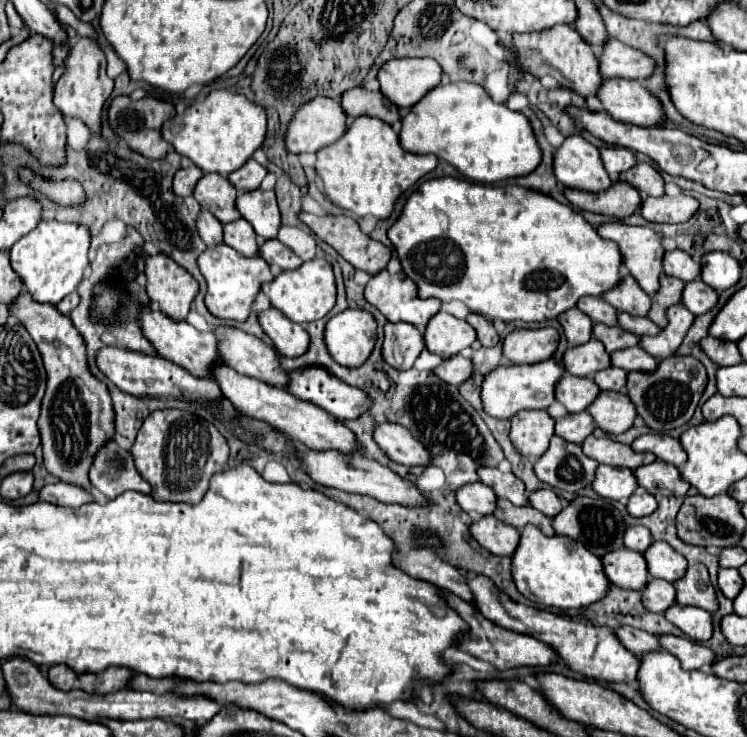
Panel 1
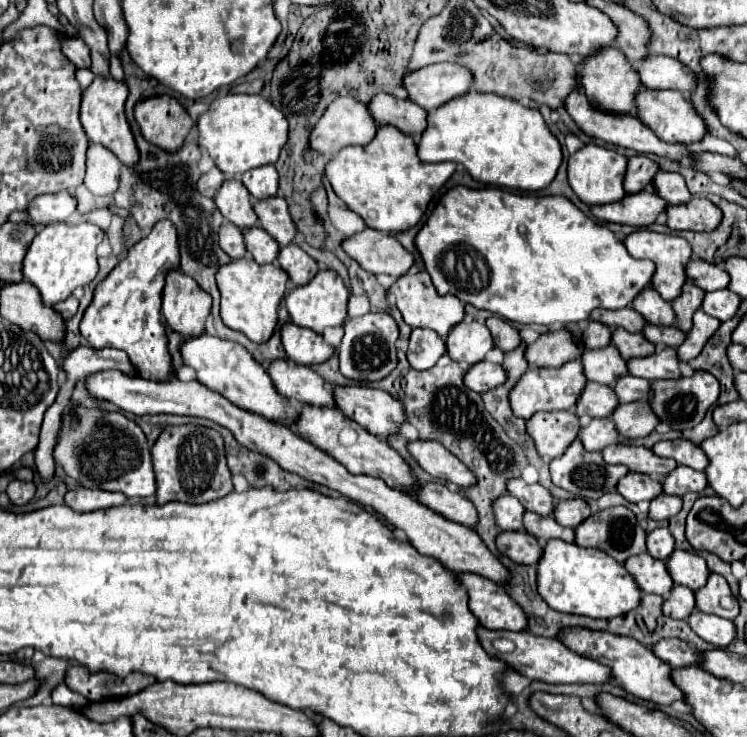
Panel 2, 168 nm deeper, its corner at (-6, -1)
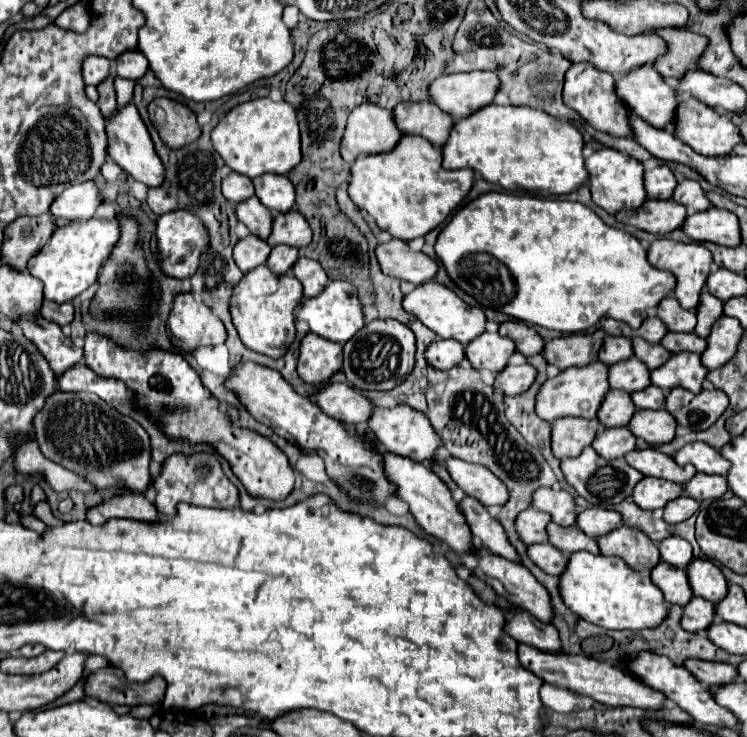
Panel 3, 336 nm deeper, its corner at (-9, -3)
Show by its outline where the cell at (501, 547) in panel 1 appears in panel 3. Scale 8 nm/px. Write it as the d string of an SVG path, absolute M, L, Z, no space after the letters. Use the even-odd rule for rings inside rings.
M548 542L530 544L526 554L538 568L542 568L546 574L552 574L552 576L560 576L560 572L564 570L564 564L568 560L566 554L562 554L558 548L554 548Z

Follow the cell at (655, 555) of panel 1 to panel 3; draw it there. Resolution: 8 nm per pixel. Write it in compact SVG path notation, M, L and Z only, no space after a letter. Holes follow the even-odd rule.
M694 558L688 564L686 574L688 574L690 588L696 596L702 596L710 602L718 602L720 596L724 598L724 594L728 590L728 582L726 582L724 574L718 570L718 566L712 564L710 560Z

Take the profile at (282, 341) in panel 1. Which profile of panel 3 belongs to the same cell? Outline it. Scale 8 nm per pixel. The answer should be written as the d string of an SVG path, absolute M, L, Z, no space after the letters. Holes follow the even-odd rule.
M308 332L300 342L298 376L308 384L322 384L342 368L342 344Z

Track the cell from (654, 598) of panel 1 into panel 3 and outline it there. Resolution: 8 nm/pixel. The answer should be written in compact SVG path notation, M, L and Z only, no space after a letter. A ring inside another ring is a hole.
M694 596L686 606L684 606L684 612L682 612L682 628L688 630L688 632L696 632L696 630L704 630L712 624L714 620L714 604L700 598L700 596Z

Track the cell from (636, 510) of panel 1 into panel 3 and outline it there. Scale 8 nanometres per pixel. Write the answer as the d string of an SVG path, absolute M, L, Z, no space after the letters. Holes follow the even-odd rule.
M680 496L676 500L670 500L664 506L664 520L668 524L678 524L678 522L690 518L698 510L698 506L700 504L694 498L686 498L686 496Z

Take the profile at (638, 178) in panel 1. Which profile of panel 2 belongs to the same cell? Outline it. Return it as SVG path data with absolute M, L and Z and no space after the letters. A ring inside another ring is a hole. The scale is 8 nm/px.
M661 170L661 172L657 172L657 178L653 180L653 184L657 188L657 194L663 200L667 200L669 204L685 204L691 198L685 178L677 172L663 172Z

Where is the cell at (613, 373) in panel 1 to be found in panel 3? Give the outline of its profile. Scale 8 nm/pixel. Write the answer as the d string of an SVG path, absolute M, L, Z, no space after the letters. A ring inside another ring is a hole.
M648 386L642 392L632 392L632 402L636 404L636 408L652 408L658 410L664 406L664 396L666 392L658 386Z

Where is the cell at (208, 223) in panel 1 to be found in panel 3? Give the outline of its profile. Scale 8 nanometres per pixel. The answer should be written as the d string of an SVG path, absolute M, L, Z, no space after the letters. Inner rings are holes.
M252 234L238 240L234 246L234 262L242 272L250 272L252 268L264 264L268 254L270 254L270 246Z

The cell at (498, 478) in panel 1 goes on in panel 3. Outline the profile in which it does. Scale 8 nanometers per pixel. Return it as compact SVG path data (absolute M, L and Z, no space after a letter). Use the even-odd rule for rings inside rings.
M538 488L532 494L532 506L536 510L548 512L552 516L552 522L560 526L572 526L576 520L576 504L566 490Z

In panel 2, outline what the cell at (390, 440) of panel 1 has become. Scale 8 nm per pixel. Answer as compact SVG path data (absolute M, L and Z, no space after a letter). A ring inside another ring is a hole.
M415 440L409 444L409 452L415 456L421 468L429 472L433 478L439 478L443 482L453 482L459 488L469 488L477 484L475 474L457 456L453 456L445 446L437 442Z

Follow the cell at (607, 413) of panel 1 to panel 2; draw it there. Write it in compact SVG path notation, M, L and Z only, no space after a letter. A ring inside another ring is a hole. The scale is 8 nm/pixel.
M631 402L631 404L619 404L611 418L623 438L637 440L649 436L655 426L659 424L659 418L651 410L649 402Z

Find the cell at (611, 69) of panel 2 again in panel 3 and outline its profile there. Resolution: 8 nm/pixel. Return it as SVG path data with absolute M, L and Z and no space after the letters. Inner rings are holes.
M652 66L634 68L622 76L616 82L614 92L630 108L632 116L642 118L656 128L674 122L674 110L678 106L676 92Z

